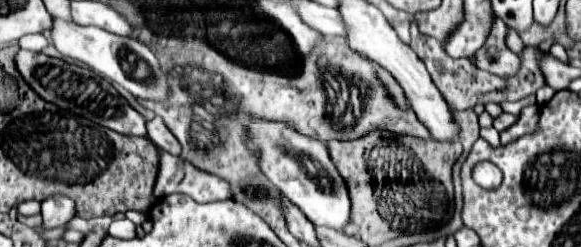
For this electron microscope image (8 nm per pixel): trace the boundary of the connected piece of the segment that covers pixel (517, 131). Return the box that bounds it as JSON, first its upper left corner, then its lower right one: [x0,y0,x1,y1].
[500,104,540,144]

